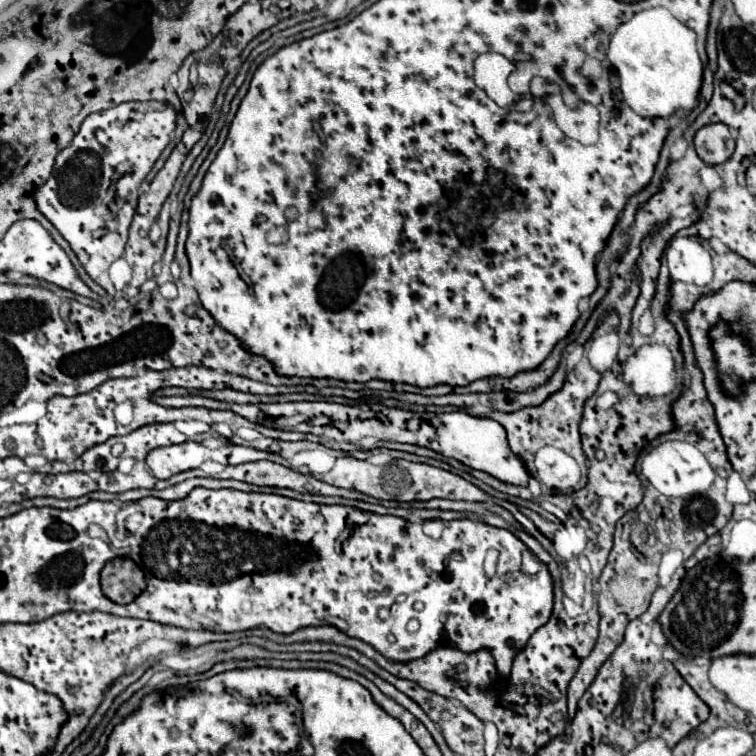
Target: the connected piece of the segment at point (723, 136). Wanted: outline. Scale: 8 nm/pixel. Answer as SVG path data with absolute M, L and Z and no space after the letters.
M710 123L696 131L694 147L702 161L718 165L734 153L734 139L724 123Z

